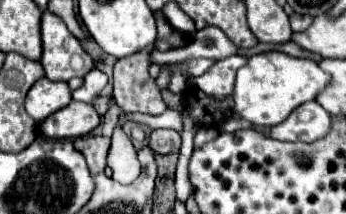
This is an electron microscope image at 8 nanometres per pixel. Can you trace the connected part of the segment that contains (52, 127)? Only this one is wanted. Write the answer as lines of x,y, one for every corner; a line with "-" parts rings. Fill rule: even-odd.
72,101
64,109
52,113
40,123
40,135
46,139
84,137
100,125
100,117
92,105

